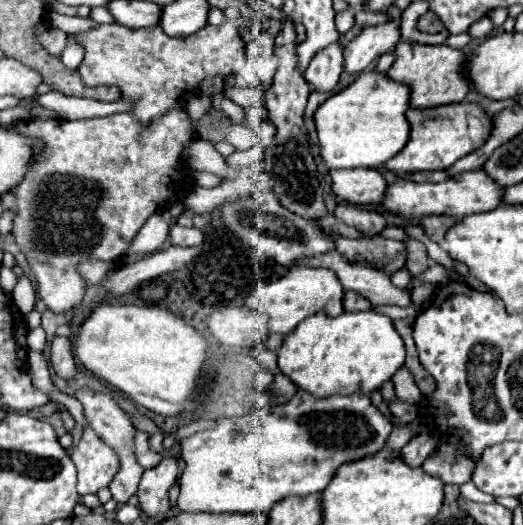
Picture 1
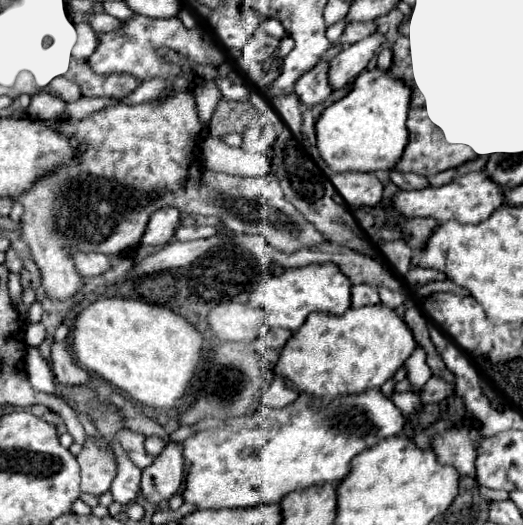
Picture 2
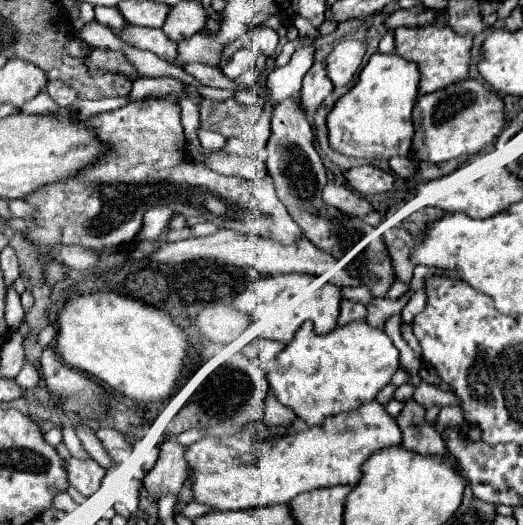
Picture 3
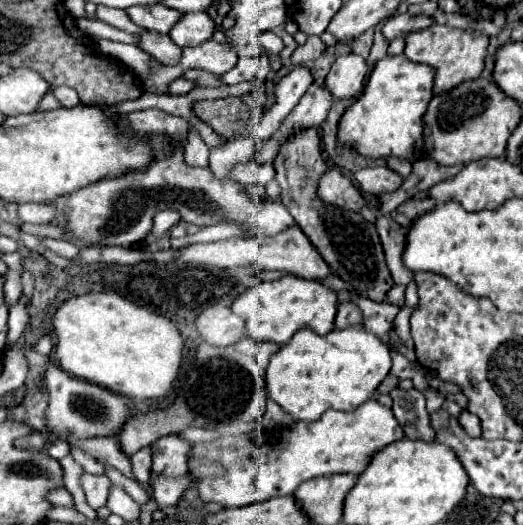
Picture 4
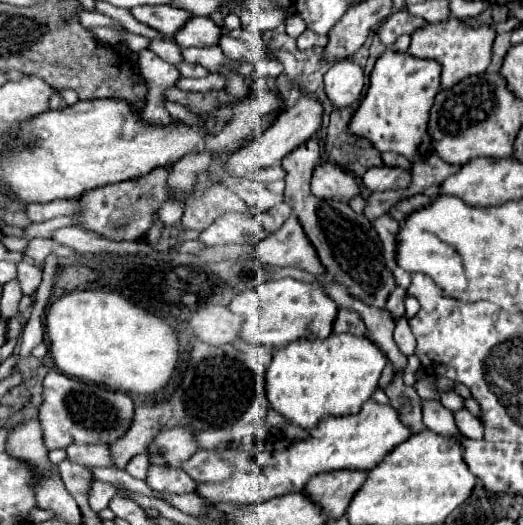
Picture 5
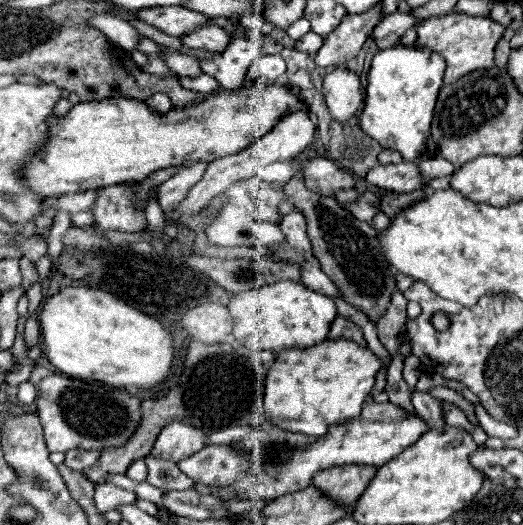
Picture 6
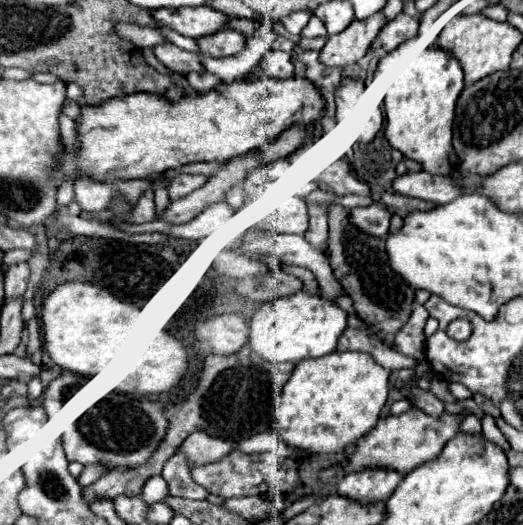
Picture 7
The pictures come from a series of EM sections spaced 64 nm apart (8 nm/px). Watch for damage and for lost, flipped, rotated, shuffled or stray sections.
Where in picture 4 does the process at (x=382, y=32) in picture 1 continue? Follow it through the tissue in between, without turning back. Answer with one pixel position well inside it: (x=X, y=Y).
(x=345, y=78)

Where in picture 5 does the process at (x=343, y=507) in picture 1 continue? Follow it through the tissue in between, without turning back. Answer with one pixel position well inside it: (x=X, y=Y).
(x=419, y=484)

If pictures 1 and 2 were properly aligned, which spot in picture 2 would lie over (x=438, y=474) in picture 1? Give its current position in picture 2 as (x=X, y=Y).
(x=446, y=467)

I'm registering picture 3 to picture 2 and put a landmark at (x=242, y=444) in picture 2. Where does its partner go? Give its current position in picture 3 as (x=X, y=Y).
(x=241, y=448)

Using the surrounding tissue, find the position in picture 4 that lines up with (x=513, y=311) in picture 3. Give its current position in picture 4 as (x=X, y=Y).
(x=512, y=310)

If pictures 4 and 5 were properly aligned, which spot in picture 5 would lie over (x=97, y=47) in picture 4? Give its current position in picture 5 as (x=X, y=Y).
(x=97, y=47)

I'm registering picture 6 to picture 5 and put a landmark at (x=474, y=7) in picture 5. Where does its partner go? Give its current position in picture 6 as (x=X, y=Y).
(x=474, y=7)

